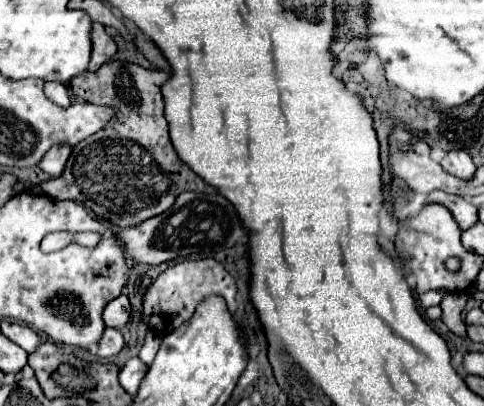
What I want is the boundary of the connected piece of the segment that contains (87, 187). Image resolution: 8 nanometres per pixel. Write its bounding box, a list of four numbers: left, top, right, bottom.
[41,61,215,229]

